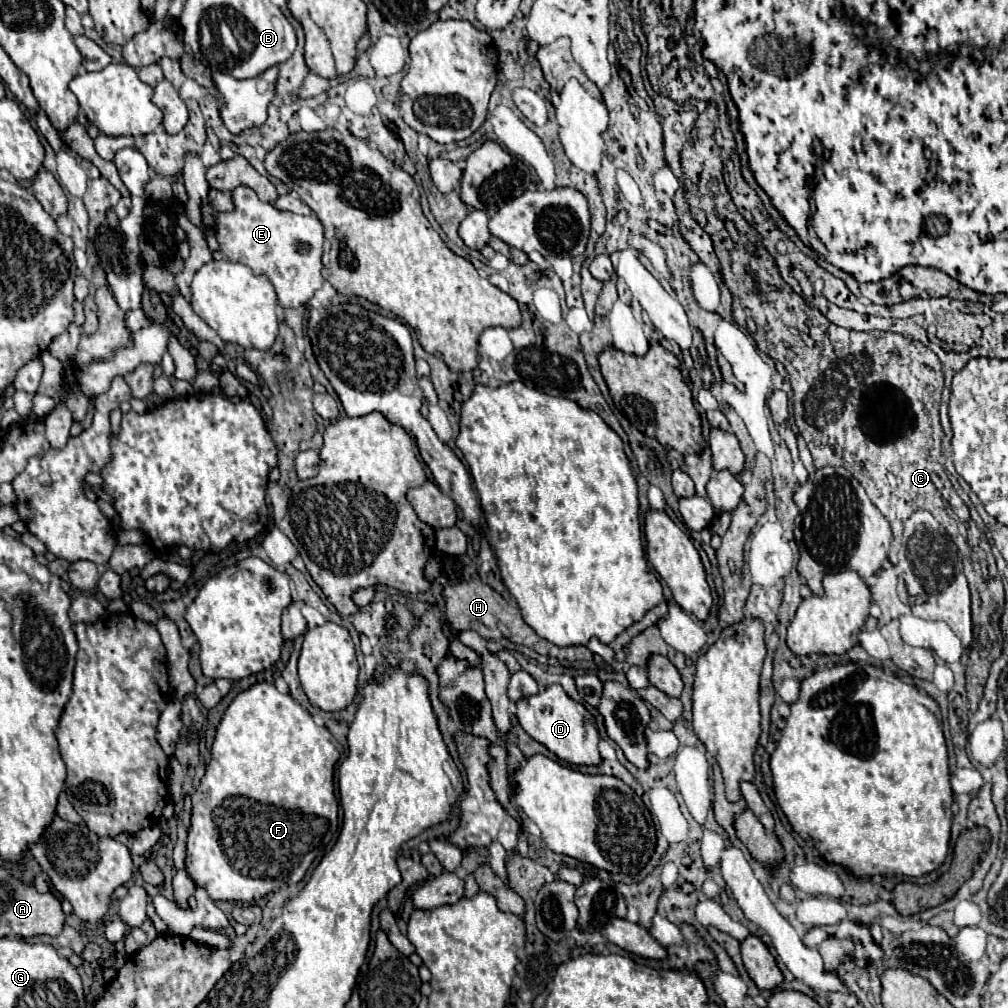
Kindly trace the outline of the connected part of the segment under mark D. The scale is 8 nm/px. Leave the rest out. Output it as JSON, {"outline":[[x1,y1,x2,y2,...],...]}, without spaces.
{"outline":[[550,685,538,695,522,697,516,701,516,717,522,725,522,729,534,737,536,741,544,743,552,753,556,753,560,759,572,763,572,765,600,765,600,753,598,753,598,729,594,723,594,717,588,713,588,709,574,699,570,699,560,685]]}

